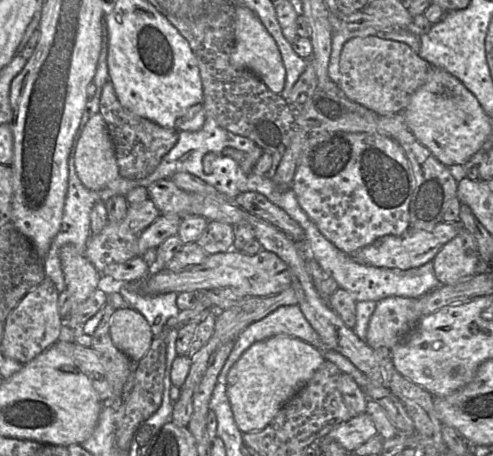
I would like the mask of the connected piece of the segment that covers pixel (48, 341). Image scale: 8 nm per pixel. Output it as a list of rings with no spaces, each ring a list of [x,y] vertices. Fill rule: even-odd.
[[[47,277],[36,288],[28,292],[10,312],[4,322],[1,346],[6,355],[25,364],[51,347],[62,337],[62,317],[58,310],[59,292]]]

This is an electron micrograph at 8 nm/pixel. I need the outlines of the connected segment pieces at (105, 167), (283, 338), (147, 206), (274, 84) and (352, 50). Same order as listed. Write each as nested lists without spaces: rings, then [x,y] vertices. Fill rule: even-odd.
[[[101,113],[86,123],[76,145],[74,163],[79,179],[90,190],[100,190],[119,176],[114,144]]]
[[[285,334],[258,341],[249,347],[229,370],[226,383],[227,397],[239,430],[248,433],[264,429],[281,408],[307,384],[323,361],[323,353],[314,346]]]
[[[149,198],[138,204],[129,204],[125,218],[118,223],[107,223],[104,229],[95,235],[90,235],[84,255],[98,272],[113,263],[121,263],[138,256],[138,239],[141,233],[159,216],[160,211]]]
[[[236,6],[235,46],[231,62],[252,71],[275,94],[281,95],[285,86],[286,69],[276,41],[267,31],[258,16],[245,6]]]
[[[379,36],[348,40],[341,51],[338,87],[345,97],[378,115],[401,114],[414,92],[426,81],[432,67],[407,44]]]

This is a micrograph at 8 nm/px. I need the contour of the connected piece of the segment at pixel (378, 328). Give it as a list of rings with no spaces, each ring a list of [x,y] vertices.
[[[389,296],[376,302],[365,342],[372,348],[391,350],[416,326],[421,316],[415,310],[417,298]]]

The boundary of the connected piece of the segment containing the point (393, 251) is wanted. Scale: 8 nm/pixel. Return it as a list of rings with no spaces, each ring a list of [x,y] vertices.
[[[441,220],[431,230],[409,228],[402,235],[381,236],[371,244],[356,250],[351,257],[359,263],[376,267],[399,268],[401,270],[416,268],[432,261],[438,251],[462,229],[463,225],[460,220],[454,222]]]

